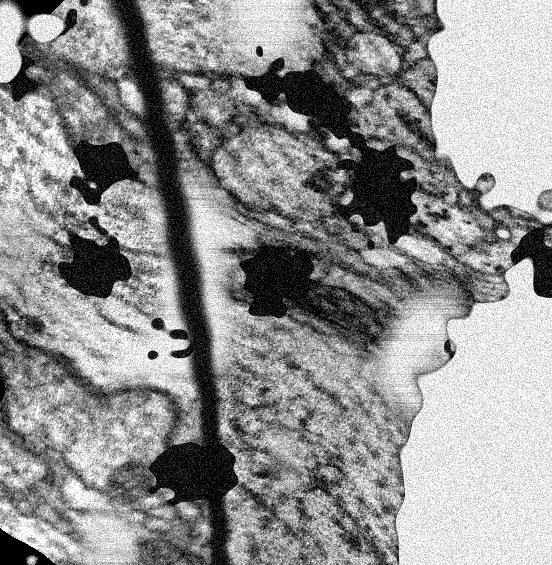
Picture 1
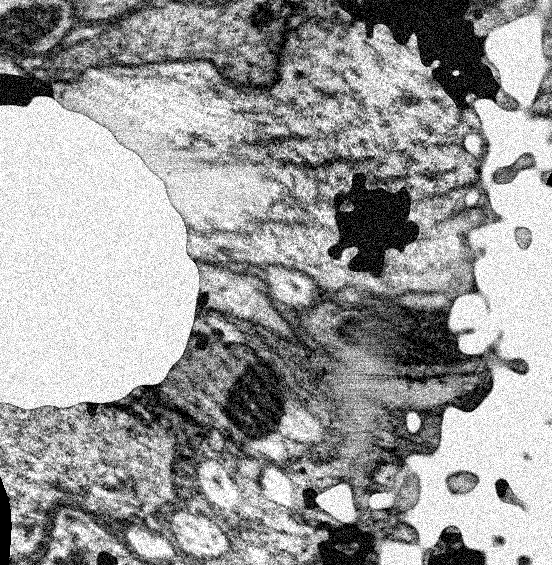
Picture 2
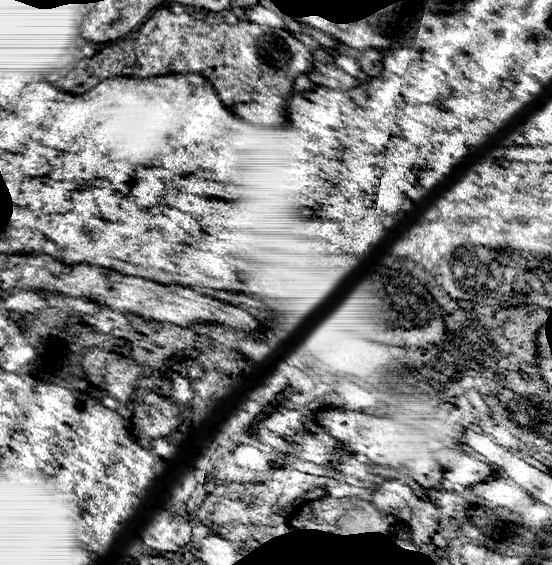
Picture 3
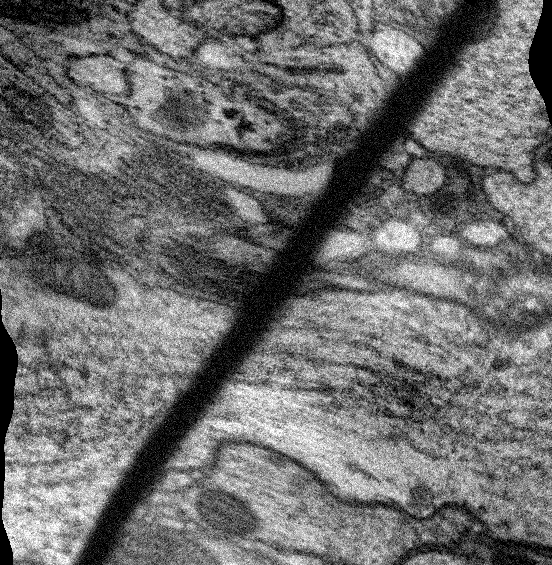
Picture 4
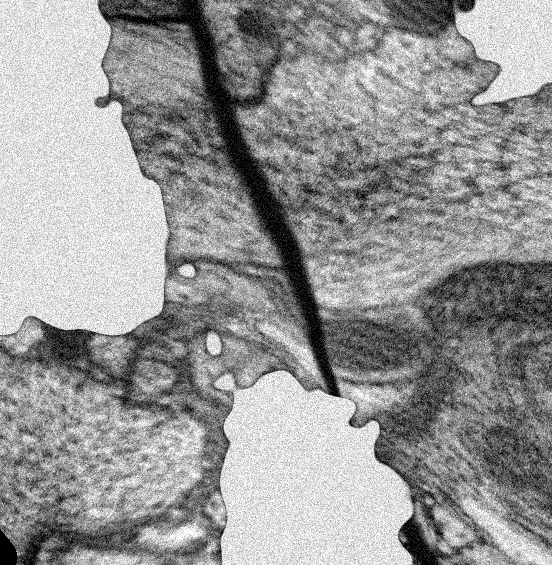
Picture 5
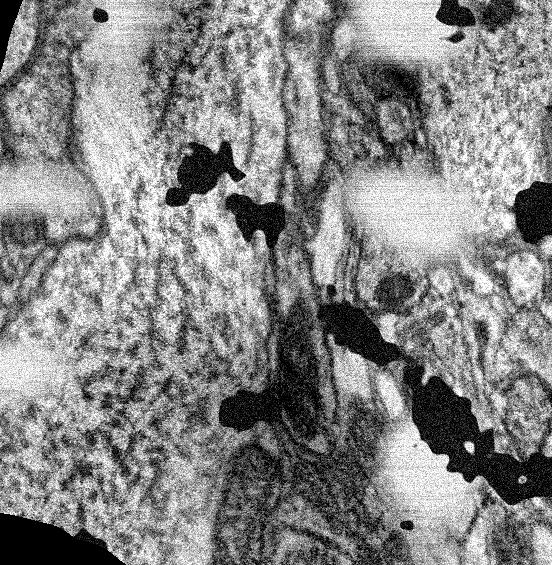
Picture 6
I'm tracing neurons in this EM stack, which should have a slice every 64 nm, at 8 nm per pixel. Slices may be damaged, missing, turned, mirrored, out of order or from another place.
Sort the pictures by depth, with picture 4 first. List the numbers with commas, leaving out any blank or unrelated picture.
4, 1, 6, 3, 5, 2

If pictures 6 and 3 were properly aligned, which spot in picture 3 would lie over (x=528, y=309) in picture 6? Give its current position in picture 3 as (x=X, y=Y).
(x=205, y=504)

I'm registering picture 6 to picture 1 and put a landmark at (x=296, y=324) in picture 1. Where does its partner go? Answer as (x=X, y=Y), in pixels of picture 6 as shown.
(x=264, y=334)

